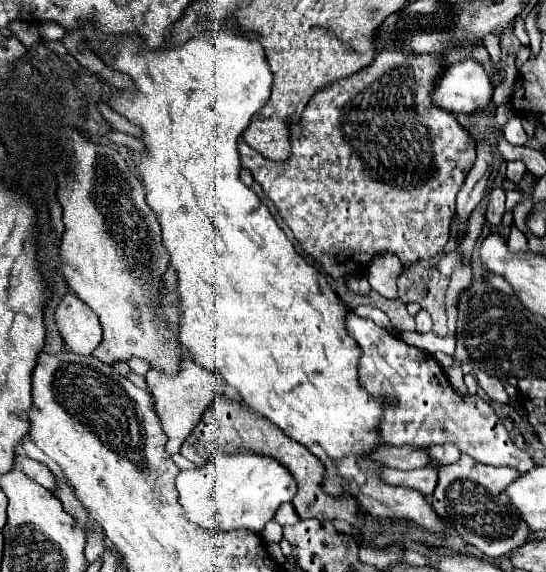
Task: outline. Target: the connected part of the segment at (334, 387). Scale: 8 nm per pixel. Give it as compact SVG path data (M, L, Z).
M227 20L227 28L221 32L207 32L201 34L189 42L185 42L183 46L175 46L171 50L167 48L159 48L155 52L147 52L143 46L143 40L135 34L123 34L123 36L109 36L109 34L101 34L97 32L91 24L85 24L83 34L87 36L87 42L91 46L91 50L113 70L125 72L133 78L137 90L133 94L129 92L119 92L111 98L109 106L119 112L121 116L125 116L129 122L141 126L143 134L143 142L147 146L147 154L141 152L133 152L135 162L137 162L137 172L141 174L143 180L143 188L147 194L147 204L155 210L161 230L163 230L163 244L169 250L171 256L171 266L177 270L179 276L179 286L177 286L177 294L179 294L179 302L181 302L181 310L183 310L183 320L179 324L179 340L183 346L187 346L187 350L193 354L195 362L203 368L207 368L213 374L219 374L229 386L233 386L239 396L243 398L243 402L253 408L255 412L263 414L265 418L269 418L275 426L279 426L287 436L291 436L293 440L301 442L303 446L307 446L311 450L313 456L317 456L323 466L323 490L327 490L329 494L333 494L333 498L341 498L343 494L349 494L351 498L355 498L359 512L361 514L369 514L375 518L375 528L373 534L375 536L383 536L383 534L391 534L391 526L397 522L411 522L431 534L437 536L445 536L447 528L443 524L443 520L437 516L435 508L427 502L427 498L423 494L419 494L419 490L411 490L411 488L403 488L403 486L391 486L387 482L381 480L381 470L383 466L379 466L379 462L373 462L369 456L381 446L381 438L379 438L379 420L383 414L383 406L385 404L397 404L395 400L389 398L375 398L371 396L361 384L359 384L359 344L347 334L345 328L345 320L347 320L347 308L343 304L343 300L331 290L329 282L325 280L325 276L313 268L311 264L305 262L305 258L301 254L297 254L297 250L293 248L293 244L289 242L289 238L283 234L283 230L279 228L279 224L275 222L275 218L271 216L269 208L257 198L257 194L247 188L241 180L239 180L239 170L241 170L241 162L239 162L239 152L237 152L237 142L243 134L243 130L247 128L251 116L265 106L269 94L271 94L271 72L263 54L263 48L259 46L259 42L251 42L247 38L243 38L237 30L237 26L233 22Z

